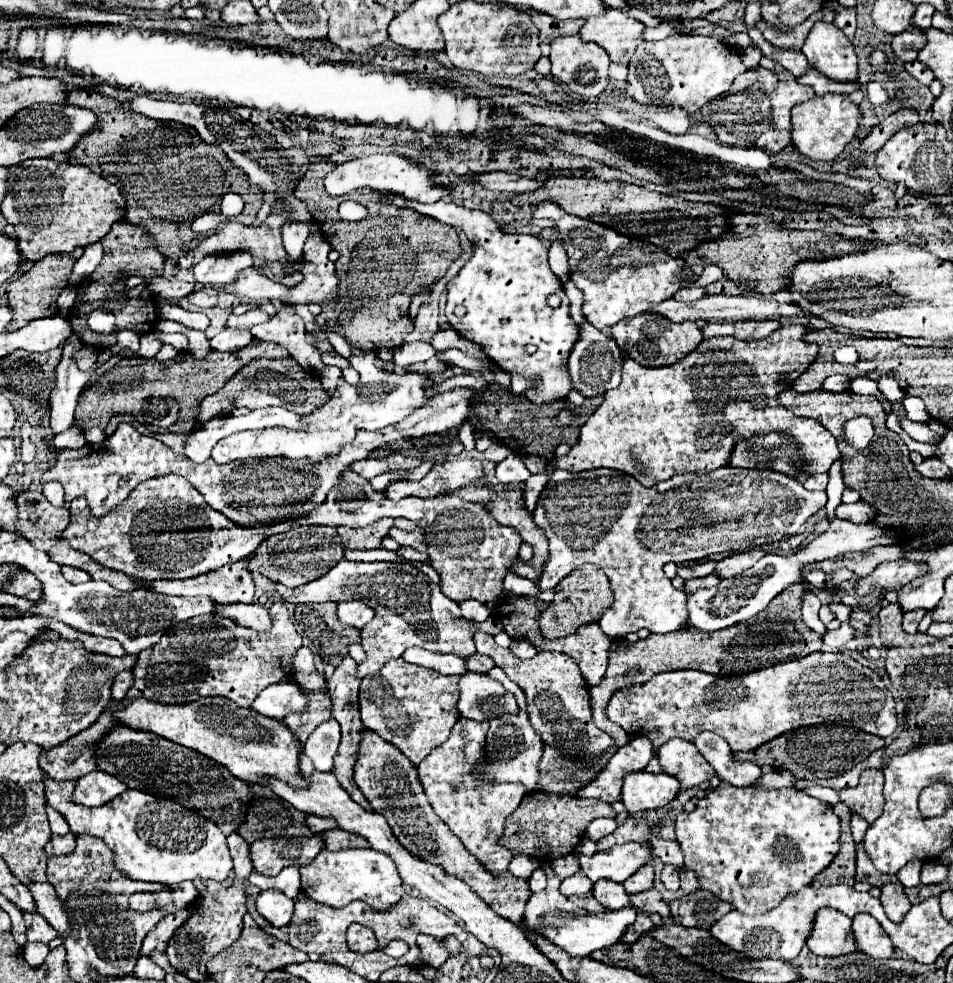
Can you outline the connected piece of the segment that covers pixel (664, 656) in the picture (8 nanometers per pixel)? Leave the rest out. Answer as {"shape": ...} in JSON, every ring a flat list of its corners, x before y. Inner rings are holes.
{"shape":[[806,582,792,584,784,592,780,592,770,604,768,610,756,614,748,624,736,624,732,628,720,630,716,634,704,634,700,630,682,628,672,634,650,634,646,640,638,640,628,644,628,640,614,640,610,644,610,662,604,680,590,688,592,696,592,714,594,724,612,736,612,722,606,716,608,698,612,692,642,684,654,674,670,672,670,670,700,670,710,674,744,674,764,666,772,666,776,662,786,662,794,658,804,658,822,648,822,636,808,630,802,622,802,598,806,592]]}

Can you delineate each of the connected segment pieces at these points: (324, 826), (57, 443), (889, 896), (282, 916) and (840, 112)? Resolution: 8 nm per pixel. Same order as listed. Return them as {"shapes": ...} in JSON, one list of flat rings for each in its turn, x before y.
{"shapes":[[[306,816,306,826,318,834,318,832,326,832,330,828,336,828,336,822,332,818,320,818,320,816]],[[74,426,68,432,64,430,64,432,56,434,54,440,52,440,52,444,54,444,56,450,76,450,76,448,82,448,86,444,86,440,84,440,82,428]],[[886,884,882,888,882,894,880,894,880,902,886,910,886,916,892,920,892,922,900,922,906,912,910,910,910,900,906,898,904,894,904,886,902,884]],[[266,890,260,892,258,902,256,902,256,910,258,914,272,926,282,928,288,926,292,912,294,912,294,900,286,898,284,894,280,894,278,890]],[[846,94,816,96,808,102,794,106,792,110,792,144,802,156,810,160,830,162,838,158,844,146,856,136,858,120,860,120,860,110]]]}

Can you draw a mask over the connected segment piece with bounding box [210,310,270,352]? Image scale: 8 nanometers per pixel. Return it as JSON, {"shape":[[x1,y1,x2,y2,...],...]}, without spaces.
{"shape":[[250,310,250,312,242,314,242,316,230,314,230,316,228,316,226,328,210,340,212,350,220,350,220,352,236,352,236,350,244,348,246,344,252,342,250,328,256,326,256,324,266,322,268,318,270,318,270,316,266,316,266,314,260,312,260,310]]}

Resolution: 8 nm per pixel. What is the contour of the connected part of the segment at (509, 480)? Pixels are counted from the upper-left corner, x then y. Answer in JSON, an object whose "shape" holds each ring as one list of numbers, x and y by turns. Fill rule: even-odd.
{"shape":[[510,454,504,462,500,462,496,466,496,478,502,484,520,484,524,480,528,480,532,474,530,470,524,466,524,462,520,460,518,454]]}

